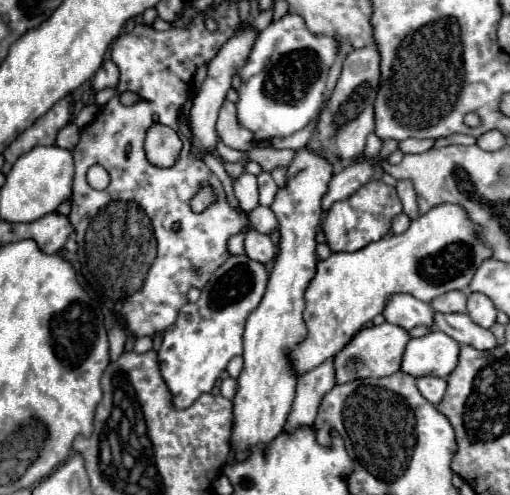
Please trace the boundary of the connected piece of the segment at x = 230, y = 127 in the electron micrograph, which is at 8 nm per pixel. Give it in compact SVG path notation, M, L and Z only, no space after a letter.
M224 101L220 115L218 115L218 123L216 123L216 131L218 137L232 149L238 151L250 151L254 147L268 147L268 141L258 141L254 137L254 133L250 133L248 129L244 129L242 125L238 125L238 117L236 117L236 105L230 101Z

